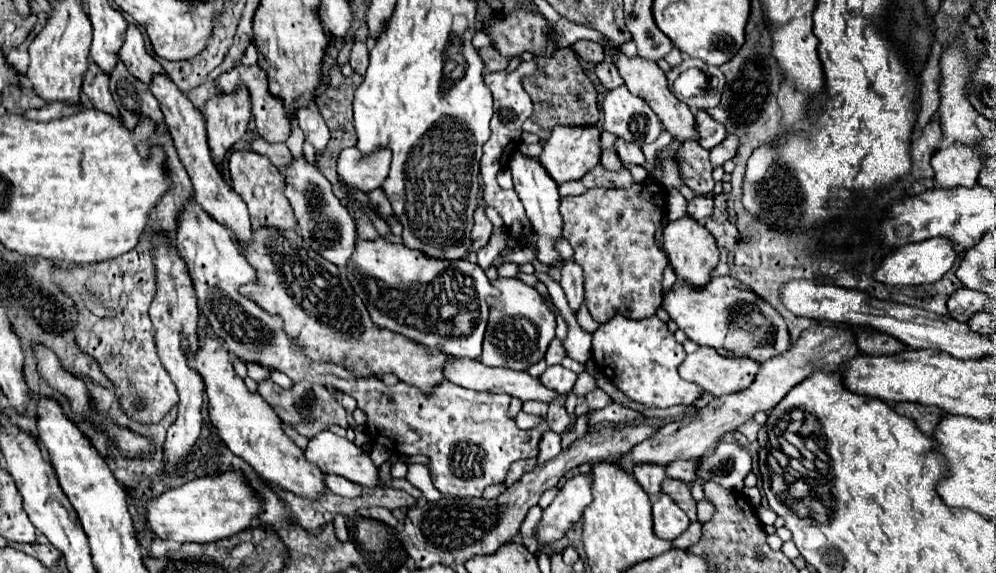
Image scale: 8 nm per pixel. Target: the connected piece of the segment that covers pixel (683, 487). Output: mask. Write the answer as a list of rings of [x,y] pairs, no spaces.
[[[666,477],[662,483],[662,491],[672,495],[672,499],[676,499],[676,503],[680,503],[680,507],[684,507],[684,511],[688,513],[688,517],[692,521],[696,521],[696,501],[690,493],[690,487],[686,481],[678,481],[672,477]]]

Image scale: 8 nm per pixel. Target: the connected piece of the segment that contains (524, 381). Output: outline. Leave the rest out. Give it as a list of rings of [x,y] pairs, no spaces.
[[[446,355],[446,363],[444,363],[444,369],[442,369],[444,377],[460,387],[468,387],[468,389],[474,389],[474,391],[492,391],[492,393],[508,393],[508,395],[514,395],[522,401],[530,401],[530,399],[536,399],[536,401],[546,401],[550,403],[556,393],[546,389],[536,377],[524,373],[524,371],[512,371],[512,369],[506,369],[506,367],[486,367],[484,363],[480,363],[478,359],[468,359],[468,357],[454,357],[454,355]]]

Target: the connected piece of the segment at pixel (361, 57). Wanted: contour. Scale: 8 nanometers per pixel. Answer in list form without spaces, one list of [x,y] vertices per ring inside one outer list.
[[[356,41],[352,47],[352,55],[350,55],[350,65],[354,67],[356,73],[366,75],[366,67],[368,67],[368,47],[366,43]]]

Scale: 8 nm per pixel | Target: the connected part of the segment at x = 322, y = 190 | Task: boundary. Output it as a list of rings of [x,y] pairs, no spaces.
[[[294,159],[288,171],[282,171],[288,183],[286,195],[296,213],[298,231],[310,239],[310,247],[336,267],[346,267],[356,251],[356,223],[344,203],[332,193],[330,181],[308,161]]]

